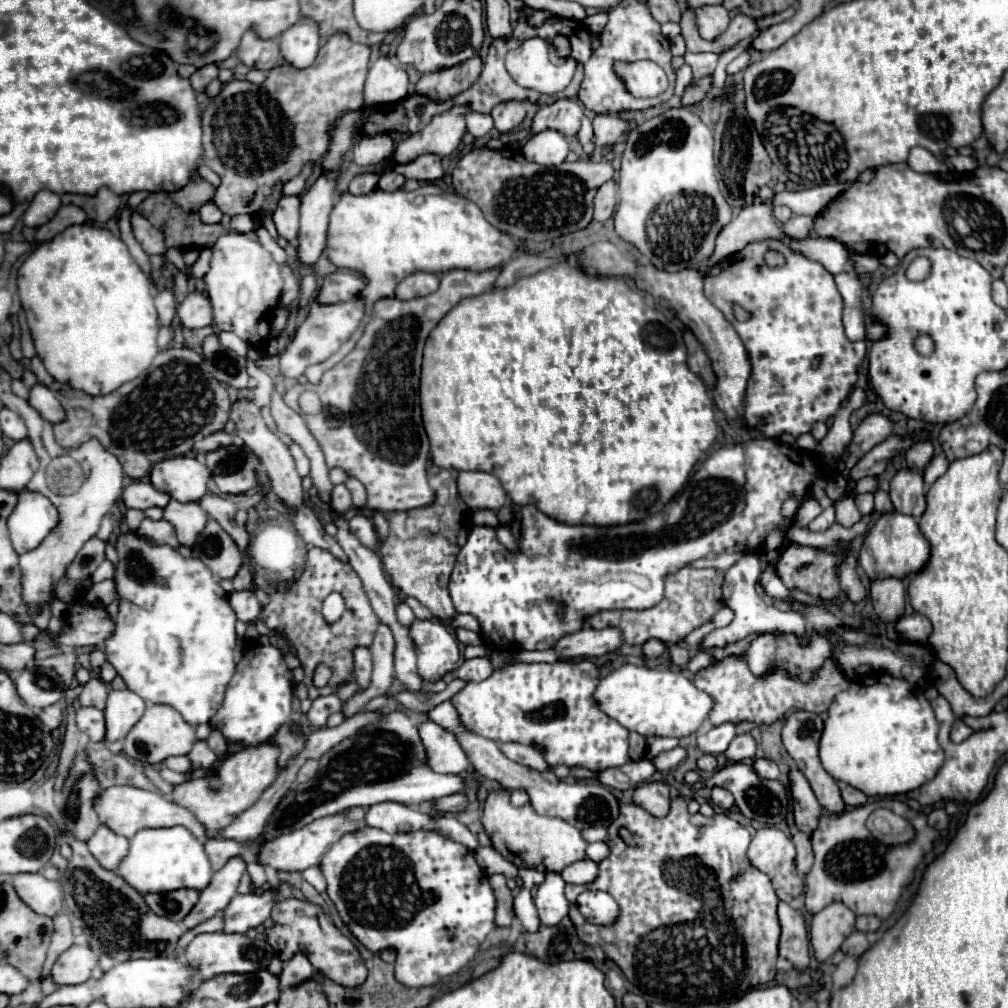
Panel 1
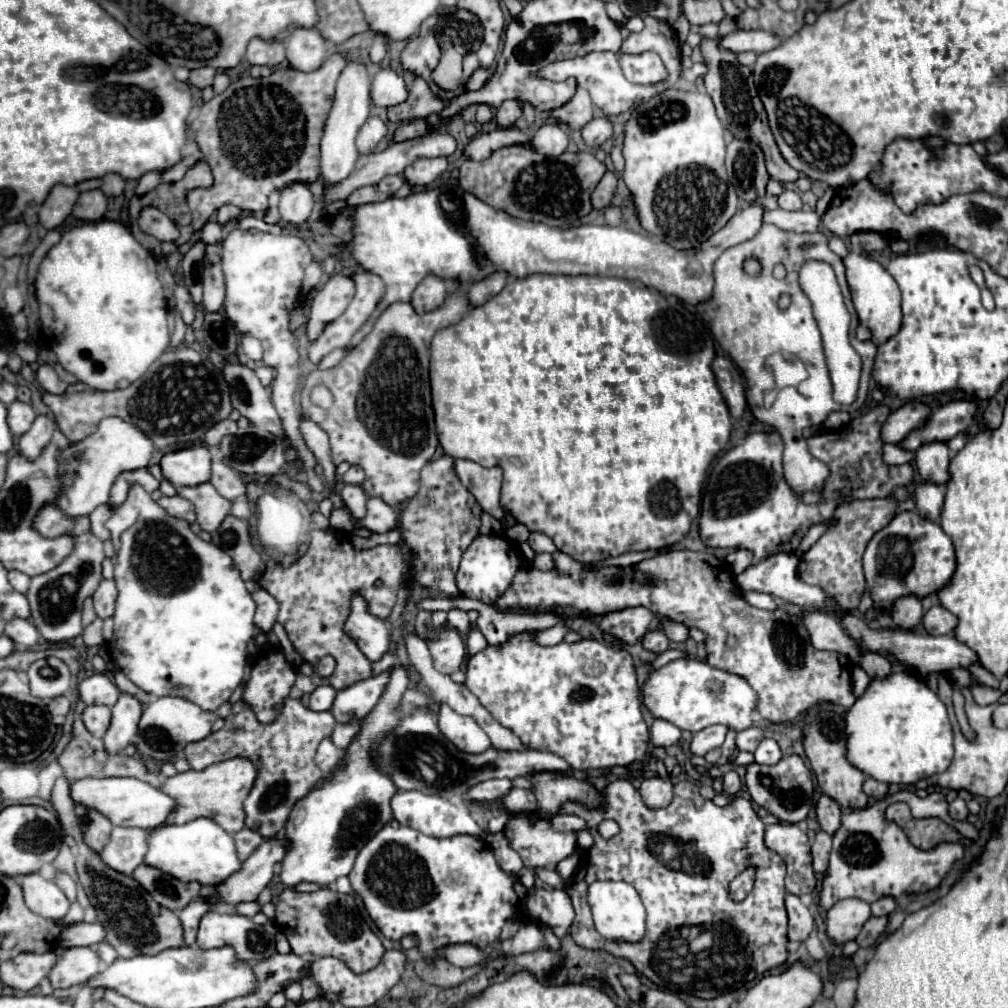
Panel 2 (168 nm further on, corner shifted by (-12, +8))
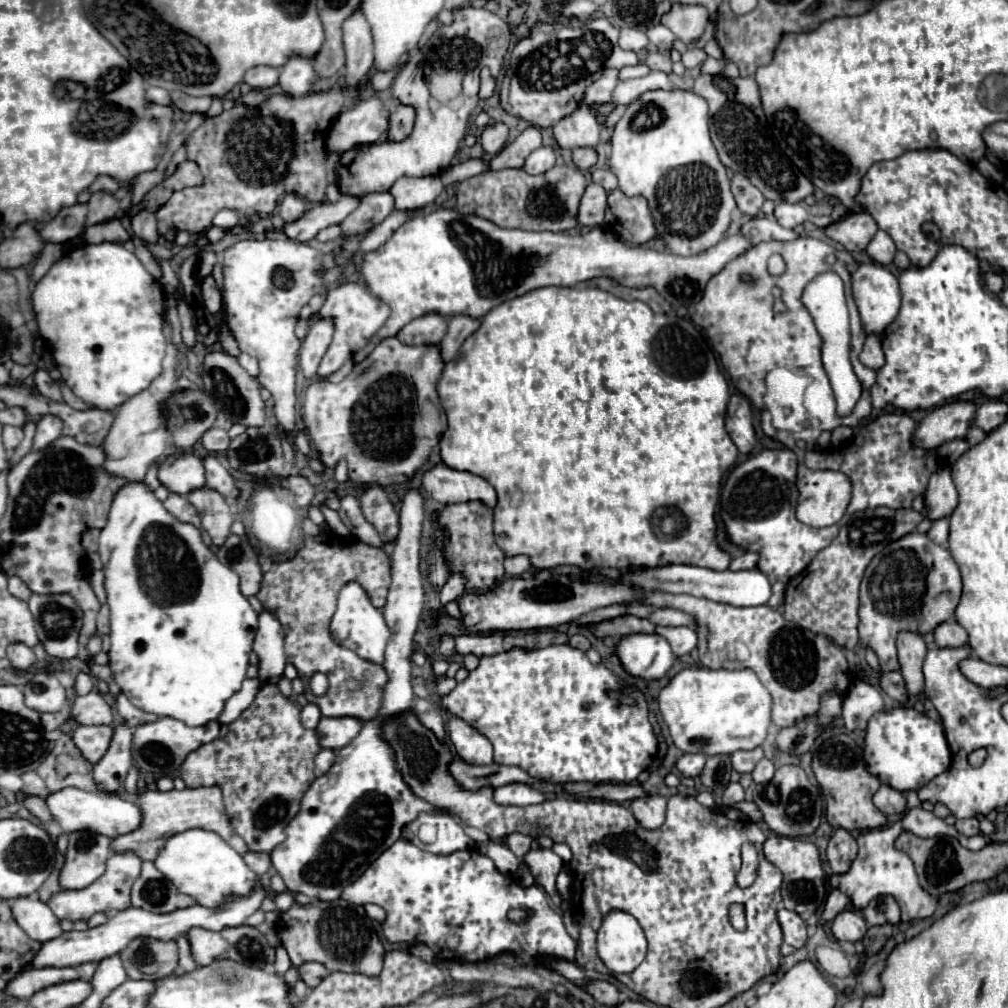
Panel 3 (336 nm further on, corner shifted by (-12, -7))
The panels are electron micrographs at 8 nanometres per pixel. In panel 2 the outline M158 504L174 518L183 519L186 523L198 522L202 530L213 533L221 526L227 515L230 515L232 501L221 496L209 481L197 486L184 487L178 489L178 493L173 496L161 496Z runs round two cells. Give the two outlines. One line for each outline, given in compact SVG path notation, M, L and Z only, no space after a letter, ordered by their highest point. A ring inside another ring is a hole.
M209 481L197 484L197 486L178 489L178 494L193 503L196 521L205 532L215 532L225 517L230 515L232 501L221 496Z
M178 493L173 496L161 496L158 504L174 518L183 519L186 523L196 522L196 511L193 503Z

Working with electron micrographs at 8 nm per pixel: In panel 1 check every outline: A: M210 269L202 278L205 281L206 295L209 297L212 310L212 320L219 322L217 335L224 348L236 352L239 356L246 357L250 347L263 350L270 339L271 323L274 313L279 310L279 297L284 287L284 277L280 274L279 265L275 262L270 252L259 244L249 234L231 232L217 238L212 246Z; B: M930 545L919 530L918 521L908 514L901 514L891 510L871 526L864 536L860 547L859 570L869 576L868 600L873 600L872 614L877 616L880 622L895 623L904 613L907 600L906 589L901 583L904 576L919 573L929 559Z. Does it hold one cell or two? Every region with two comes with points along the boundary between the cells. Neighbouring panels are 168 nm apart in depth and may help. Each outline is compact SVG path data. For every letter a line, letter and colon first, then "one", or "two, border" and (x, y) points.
A: two, border (217, 331), (232, 331), (250, 346)
B: two, border (900, 579), (895, 576), (887, 576), (875, 578), (868, 582)

